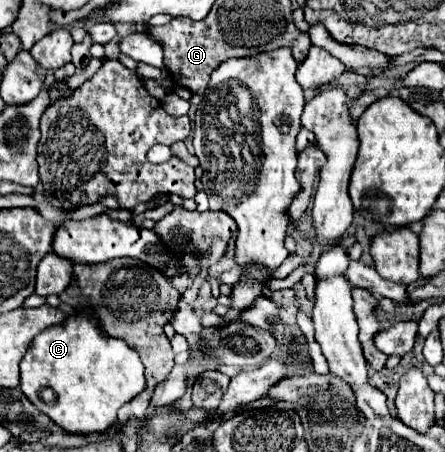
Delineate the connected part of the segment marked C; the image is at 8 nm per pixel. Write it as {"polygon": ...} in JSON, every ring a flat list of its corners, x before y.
{"polygon":[[85,313,71,315,59,327,47,327,43,333,39,333,39,337,35,337,35,345,31,345,21,361,19,389,41,413,73,435,89,435,109,429,117,421,119,407,137,397,145,387,143,363,139,361,139,355,133,349,127,349,123,341,103,337,103,333,95,329,95,321,91,321,91,317]]}

